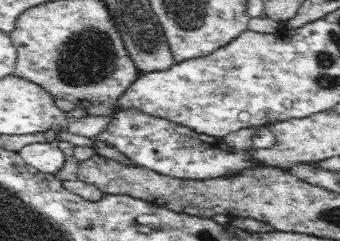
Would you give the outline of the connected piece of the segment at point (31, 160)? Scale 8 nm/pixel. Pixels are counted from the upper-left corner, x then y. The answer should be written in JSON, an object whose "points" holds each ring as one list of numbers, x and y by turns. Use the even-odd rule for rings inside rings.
{"points":[[57,140,25,145,18,153,38,172,55,174,65,164,66,155,57,146]]}

